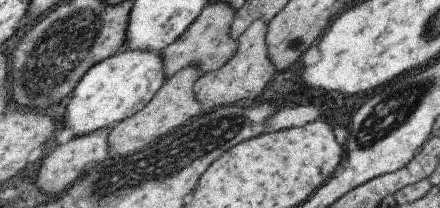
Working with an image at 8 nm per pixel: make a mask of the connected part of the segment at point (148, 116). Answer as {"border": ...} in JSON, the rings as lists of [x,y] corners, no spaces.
{"border":[[[186,66],[168,77],[152,99],[129,118],[116,123],[109,131],[108,148],[114,157],[134,154],[153,144],[157,139],[169,134],[181,125],[197,117],[202,112],[202,104],[194,98],[193,84],[201,74],[196,66]]]}

